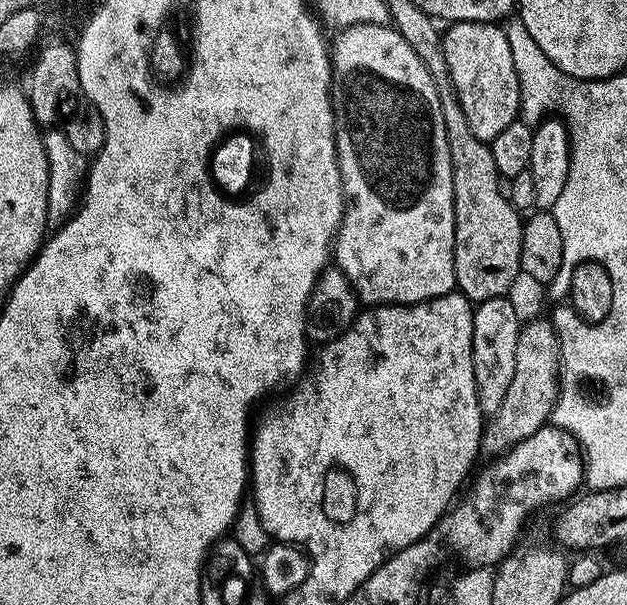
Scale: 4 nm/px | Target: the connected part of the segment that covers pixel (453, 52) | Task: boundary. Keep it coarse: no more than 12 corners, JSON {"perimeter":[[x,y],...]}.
{"perimeter":[[455,21],[442,41],[472,135],[520,113],[505,28]]}

